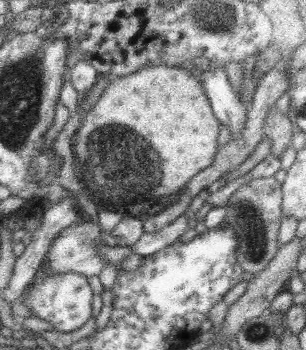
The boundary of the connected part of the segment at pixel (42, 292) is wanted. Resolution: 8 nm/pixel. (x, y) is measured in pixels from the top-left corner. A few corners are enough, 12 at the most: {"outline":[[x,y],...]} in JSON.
{"outline":[[39,270],[22,304],[54,330],[90,318],[92,290],[81,274]]}

